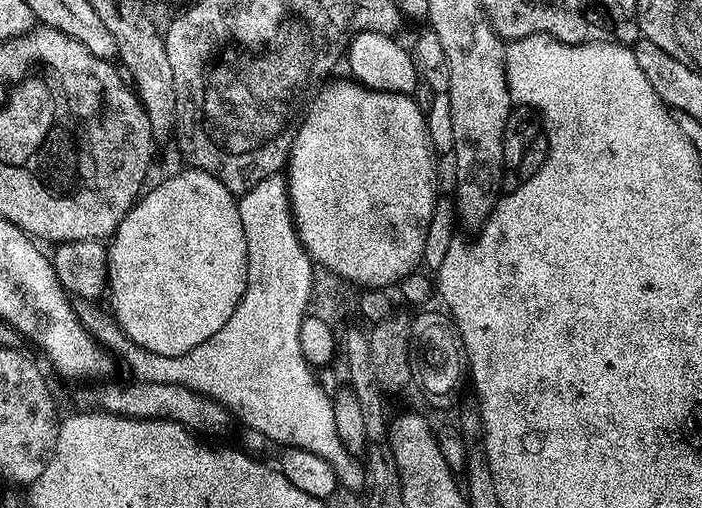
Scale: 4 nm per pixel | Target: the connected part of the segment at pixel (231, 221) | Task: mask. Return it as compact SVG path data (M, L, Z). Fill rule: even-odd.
M191 166L185 167L185 169L185 172L180 172L177 176L162 181L157 188L150 189L151 187L149 187L132 205L131 210L126 214L126 218L116 227L116 231L110 240L110 259L108 261L110 296L112 292L110 308L115 315L116 322L135 344L150 350L154 354L166 354L167 356L181 356L198 346L202 346L202 342L214 338L214 334L218 334L218 330L222 330L222 326L226 326L226 322L230 322L238 302L244 297L244 292L248 289L246 234L242 226L237 197L222 182L218 182L218 178L200 172L197 168Z

